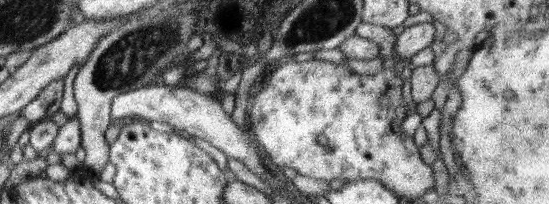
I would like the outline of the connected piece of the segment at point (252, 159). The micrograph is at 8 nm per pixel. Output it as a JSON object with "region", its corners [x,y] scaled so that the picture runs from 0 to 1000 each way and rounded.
{"region":[[[270,412],[250,441],[237,441],[215,461],[206,480],[200,520],[200,583],[209,603],[233,569],[251,569],[268,598],[301,598],[322,632],[339,637],[346,662],[368,676],[410,745],[415,775],[437,784],[454,833],[468,853],[499,922],[519,892],[514,873],[499,868],[486,833],[481,770],[464,740],[454,652],[439,637],[423,588],[423,569],[410,554],[404,510],[393,480],[381,485],[372,461],[341,436],[337,422],[311,426],[308,417]]]}

